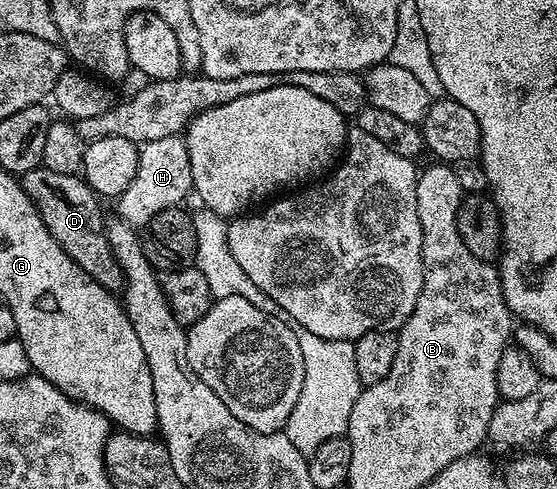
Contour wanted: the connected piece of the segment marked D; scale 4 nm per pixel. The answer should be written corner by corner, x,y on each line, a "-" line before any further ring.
40,165
24,173
19,180
23,191
34,201
39,216
42,217
42,223
49,229
50,236
61,245
61,249
81,265
96,283
109,292
120,292
125,285
123,273
108,243
100,200
82,176
56,173

